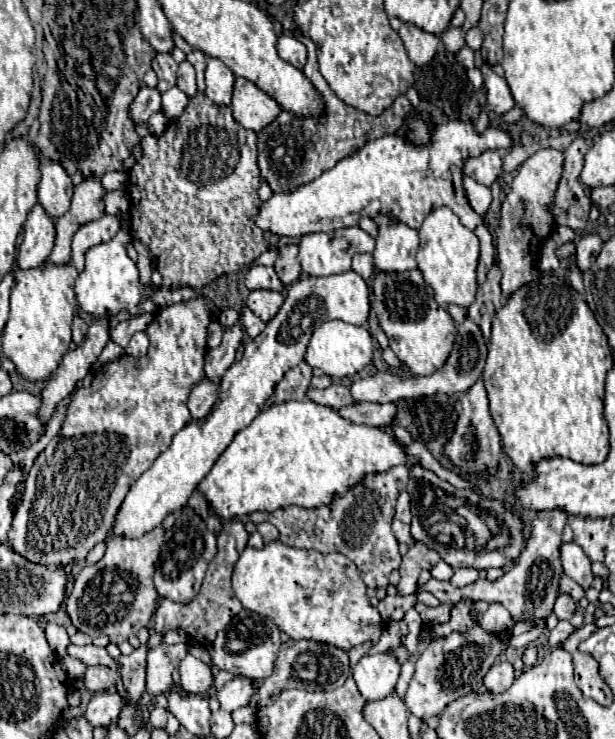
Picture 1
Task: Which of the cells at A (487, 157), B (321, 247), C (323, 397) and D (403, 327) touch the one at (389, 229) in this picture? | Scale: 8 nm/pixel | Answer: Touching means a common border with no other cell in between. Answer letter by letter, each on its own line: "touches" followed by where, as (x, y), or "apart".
A: apart
B: touches (375, 244)
C: apart
D: touches (395, 272)

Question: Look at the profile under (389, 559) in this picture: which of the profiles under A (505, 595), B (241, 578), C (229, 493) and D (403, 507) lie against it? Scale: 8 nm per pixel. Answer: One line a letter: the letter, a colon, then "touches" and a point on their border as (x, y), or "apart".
A: apart
B: touches (327, 553)
C: touches (330, 500)
D: touches (396, 503)

